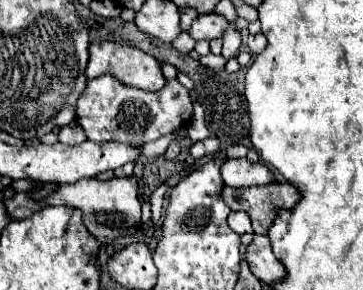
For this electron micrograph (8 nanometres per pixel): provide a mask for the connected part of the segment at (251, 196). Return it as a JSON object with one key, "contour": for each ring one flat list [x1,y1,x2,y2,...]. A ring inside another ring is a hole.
{"contour":[[271,183,265,187,223,187,221,197,231,211,245,211,251,217,255,233,267,233,275,219,275,209,291,209,299,201,299,193,289,183]]}

